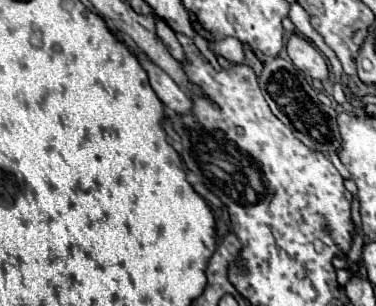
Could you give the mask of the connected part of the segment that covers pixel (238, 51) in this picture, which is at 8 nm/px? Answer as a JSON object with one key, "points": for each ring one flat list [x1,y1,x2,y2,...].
{"points":[[224,38,220,42,210,42,210,50,224,56,232,64,242,64,246,58,244,44,238,38]]}

